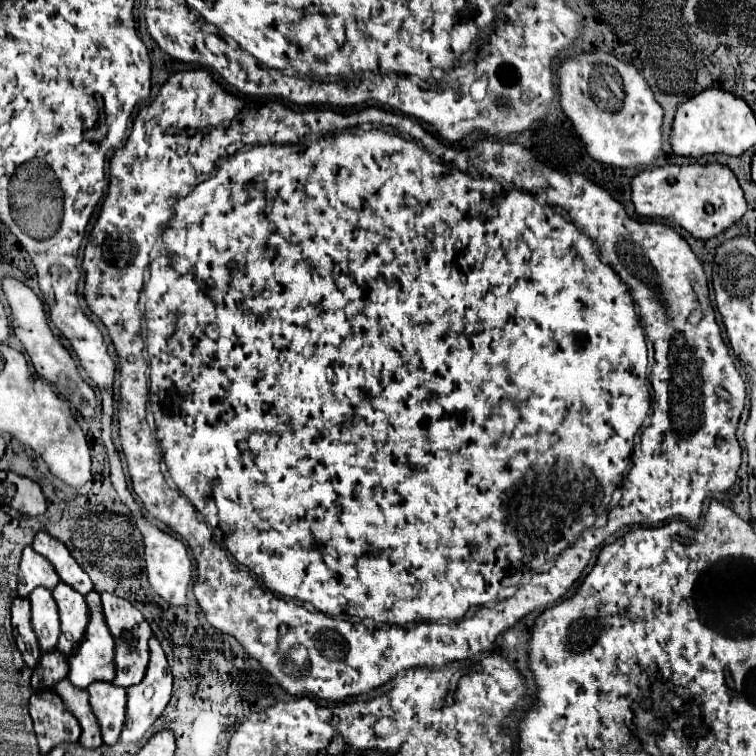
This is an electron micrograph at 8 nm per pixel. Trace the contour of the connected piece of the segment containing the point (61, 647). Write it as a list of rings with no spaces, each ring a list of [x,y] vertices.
[[[58,583],[52,591],[58,611],[60,611],[60,623],[62,623],[62,635],[58,639],[56,649],[64,655],[70,655],[72,647],[82,639],[86,625],[88,625],[88,605],[84,601],[84,595],[74,591],[66,583]]]

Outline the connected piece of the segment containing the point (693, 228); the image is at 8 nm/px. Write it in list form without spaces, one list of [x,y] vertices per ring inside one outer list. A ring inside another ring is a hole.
[[[720,163],[706,165],[662,165],[644,169],[634,175],[632,203],[640,215],[662,217],[692,233],[696,239],[710,239],[720,235],[746,213],[746,201],[736,175]]]

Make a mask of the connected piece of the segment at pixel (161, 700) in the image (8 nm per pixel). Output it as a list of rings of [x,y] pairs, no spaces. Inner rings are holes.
[[[150,637],[148,645],[150,645],[150,661],[148,661],[148,669],[146,669],[146,675],[144,675],[142,683],[126,687],[128,705],[126,705],[124,729],[122,729],[122,735],[120,735],[120,741],[124,741],[124,743],[138,743],[144,737],[144,733],[150,729],[150,725],[162,715],[162,711],[166,709],[166,705],[170,701],[170,695],[172,695],[172,673],[170,673],[168,663],[166,663],[164,649],[160,647],[156,637]]]

